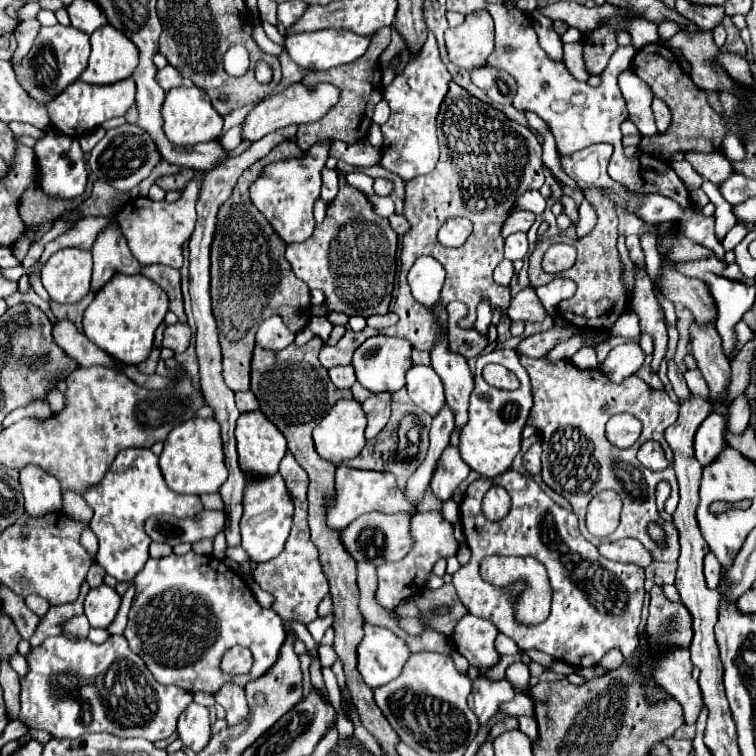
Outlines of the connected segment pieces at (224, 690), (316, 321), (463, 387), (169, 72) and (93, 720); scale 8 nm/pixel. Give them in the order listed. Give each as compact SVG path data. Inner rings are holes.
M225 683L217 693L215 699L221 707L227 711L227 723L235 725L237 721L243 721L247 715L247 699L245 699L245 689L239 687L237 683Z
M311 317L311 321L309 321L309 325L307 325L323 343L327 343L327 339L329 339L329 335L331 335L331 329L333 329L333 325L325 319L325 317Z
M447 335L435 343L435 349L431 351L431 365L443 381L447 405L455 413L455 427L463 429L469 419L467 407L475 381L465 357L459 357L459 353L451 353L447 349Z
M167 65L165 69L157 71L157 83L159 83L165 91L169 91L169 89L173 89L173 87L179 87L179 85L183 83L183 77L179 75L179 71L177 71L173 65Z
M59 635L59 637L49 637L45 639L39 647L33 647L31 649L31 655L29 655L29 673L27 677L21 679L21 713L19 713L19 721L23 721L29 729L43 729L43 731L49 731L53 737L79 737L83 733L99 733L99 731L107 731L107 733L115 733L119 737L143 737L143 739L149 739L149 741L159 741L159 739L167 739L171 733L175 733L175 727L177 727L177 717L187 709L187 705L193 701L193 695L187 693L185 689L179 689L177 685L161 685L157 683L149 669L143 665L143 661L129 649L127 645L127 639L123 635L111 635L103 645L95 645L87 639L79 639L79 641L73 641L69 639L67 635Z

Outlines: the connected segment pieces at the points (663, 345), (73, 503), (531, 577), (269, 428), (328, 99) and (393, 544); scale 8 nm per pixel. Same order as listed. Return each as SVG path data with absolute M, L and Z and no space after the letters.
M635 269L635 293L631 299L631 309L635 309L635 313L641 319L641 331L649 333L655 339L651 369L653 369L653 373L657 373L659 363L663 361L663 357L667 353L669 337L667 337L667 329L665 329L663 309L657 303L657 297L653 293L653 287L651 287L651 281L649 281L645 269Z
M63 491L63 509L61 511L67 513L67 517L75 517L81 521L89 521L93 517L93 509L75 491Z
M487 557L487 561L481 563L481 573L483 577L487 577L487 581L491 581L497 587L505 587L517 579L525 579L527 589L519 595L515 605L517 619L523 623L539 623L547 619L551 607L551 587L547 585L545 567L539 565L539 561L535 561L533 557Z
M261 411L243 413L235 429L241 471L255 477L269 477L279 471L287 441Z
M293 83L293 85L289 85L283 93L259 101L259 103L247 113L247 117L243 119L243 127L241 127L241 129L243 129L241 141L255 143L255 141L259 141L261 137L265 137L267 133L273 133L273 131L277 131L277 129L281 129L281 127L287 127L287 125L303 125L303 123L319 121L337 101L339 101L339 89L337 89L335 85L319 83L319 85L315 87L315 91L309 91L309 89L307 89L305 85L301 85L301 83Z
M365 513L357 517L347 529L341 531L341 543L347 549L347 553L359 563L367 561L373 565L383 565L389 561L399 561L407 555L407 549L411 549L411 537L409 537L409 517L403 513L383 515L383 513Z

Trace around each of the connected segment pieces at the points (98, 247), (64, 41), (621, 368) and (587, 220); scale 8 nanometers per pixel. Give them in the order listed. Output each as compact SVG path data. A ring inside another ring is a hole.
M109 225L103 233L99 233L91 253L93 253L93 279L91 279L93 293L97 293L115 273L133 275L141 271L139 261L135 261L117 225Z
M53 25L53 27L41 27L31 51L27 57L21 59L21 63L13 65L13 71L17 75L19 85L27 91L31 99L35 99L41 105L47 105L53 101L59 93L63 93L73 81L79 79L79 75L87 69L89 59L89 35L65 25Z
M637 341L617 345L609 351L607 359L601 363L601 371L615 383L633 375L645 361L645 353Z
M584 198L578 208L579 225L577 225L577 235L585 237L587 233L593 231L595 223L597 223L597 215L592 205Z

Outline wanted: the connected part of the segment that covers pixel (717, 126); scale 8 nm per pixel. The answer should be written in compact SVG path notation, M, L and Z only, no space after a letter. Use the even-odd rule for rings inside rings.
M661 43L655 45L647 45L643 49L637 51L637 55L633 57L631 69L637 77L641 77L651 89L653 95L663 99L667 103L667 107L671 109L672 120L671 127L667 133L657 133L653 137L642 137L639 143L639 149L653 153L657 157L663 157L665 161L671 159L671 153L675 151L701 151L707 153L709 151L721 151L721 141L723 141L723 117L719 117L709 105L707 105L707 97L703 97L705 91L701 91L691 77L681 69L677 57ZM669 57L669 59L667 59ZM665 59L665 61L663 61ZM665 63L665 67L663 67Z

